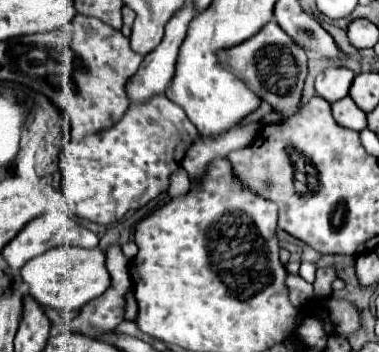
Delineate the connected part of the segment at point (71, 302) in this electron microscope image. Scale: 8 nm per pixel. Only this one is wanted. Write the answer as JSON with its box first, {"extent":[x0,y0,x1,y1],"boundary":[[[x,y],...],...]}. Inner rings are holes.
{"extent":[21,246,109,310],"boundary":[[[57,246],[29,260],[21,268],[21,278],[29,286],[29,294],[39,306],[57,310],[79,310],[89,300],[101,296],[109,288],[109,272],[105,268],[105,252],[101,248],[85,250],[77,246]]]}

